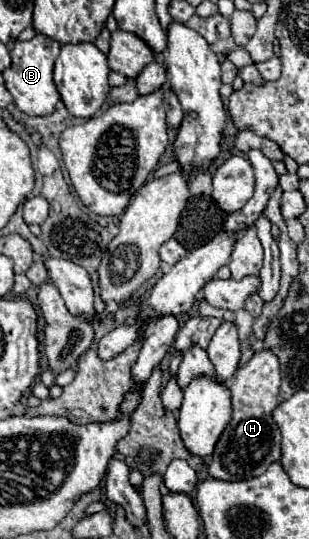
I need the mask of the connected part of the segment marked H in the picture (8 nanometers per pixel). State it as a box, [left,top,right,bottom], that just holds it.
[209,349,281,481]

